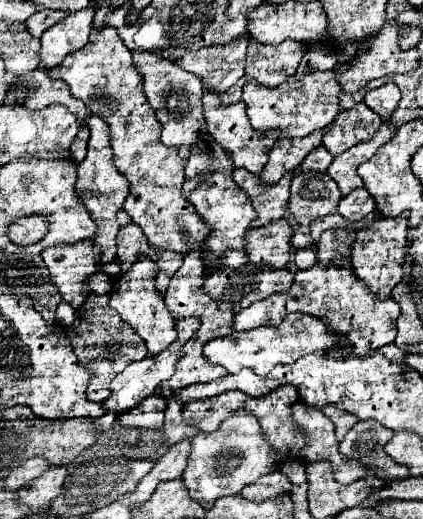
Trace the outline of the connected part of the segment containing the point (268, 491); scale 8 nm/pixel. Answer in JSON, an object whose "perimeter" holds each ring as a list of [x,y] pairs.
{"perimeter":[[[273,471],[269,475],[263,475],[257,483],[243,487],[241,495],[253,501],[265,501],[277,497],[279,493],[287,493],[289,489],[291,489],[291,481],[281,471]]]}

